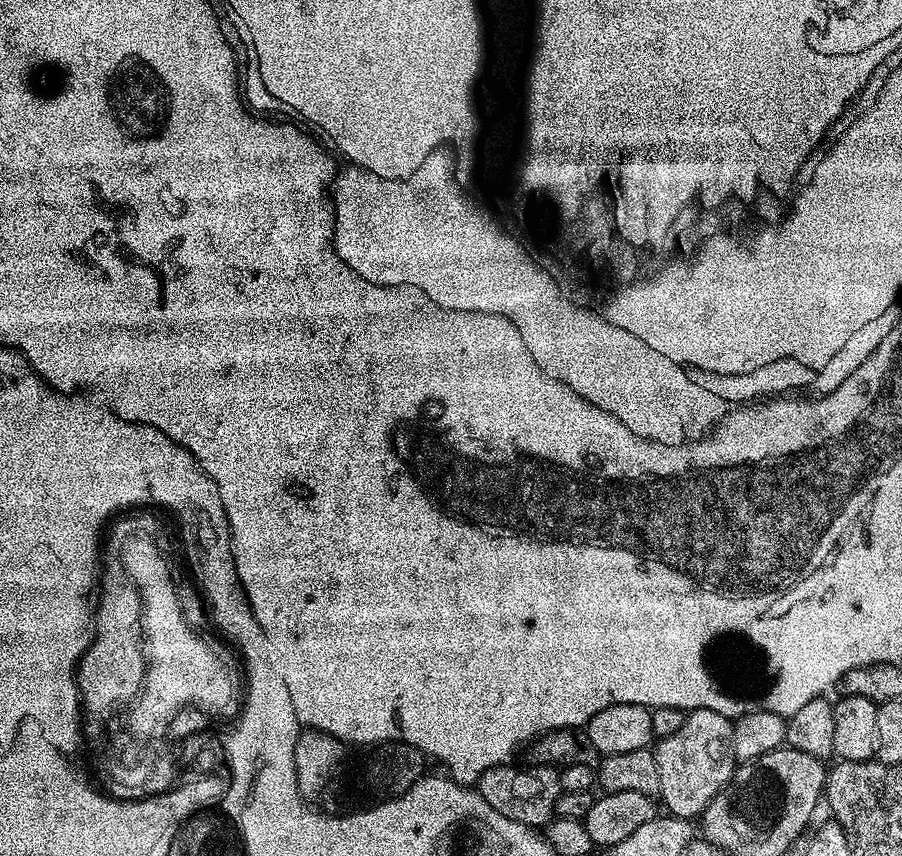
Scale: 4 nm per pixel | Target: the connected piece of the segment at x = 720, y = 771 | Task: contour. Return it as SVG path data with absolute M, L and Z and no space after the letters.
M697 708L685 715L682 727L654 744L658 762L659 799L669 813L685 818L699 817L709 802L731 782L738 767L732 745L733 721L714 710Z

